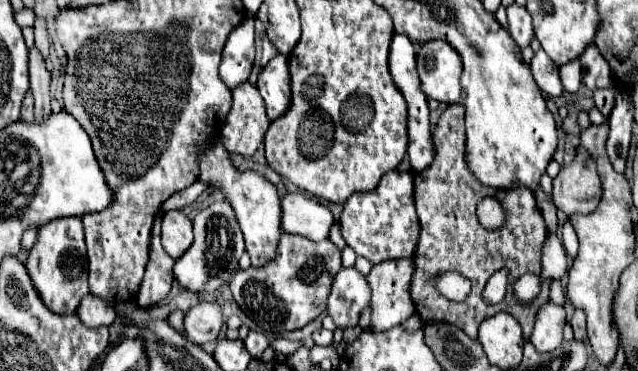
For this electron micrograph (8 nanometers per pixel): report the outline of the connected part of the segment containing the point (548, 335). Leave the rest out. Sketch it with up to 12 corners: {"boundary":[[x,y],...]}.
{"boundary":[[548,300],[536,312],[532,344],[552,352],[564,342],[566,312]]}

